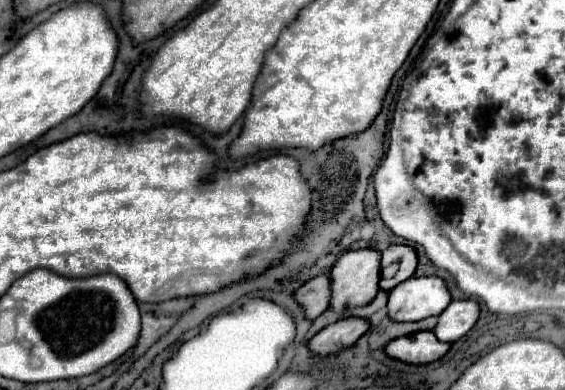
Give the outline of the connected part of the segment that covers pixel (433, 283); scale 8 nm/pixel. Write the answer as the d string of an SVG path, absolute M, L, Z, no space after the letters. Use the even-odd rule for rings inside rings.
M437 276L409 278L389 292L387 316L399 322L439 316L451 302L445 282Z

